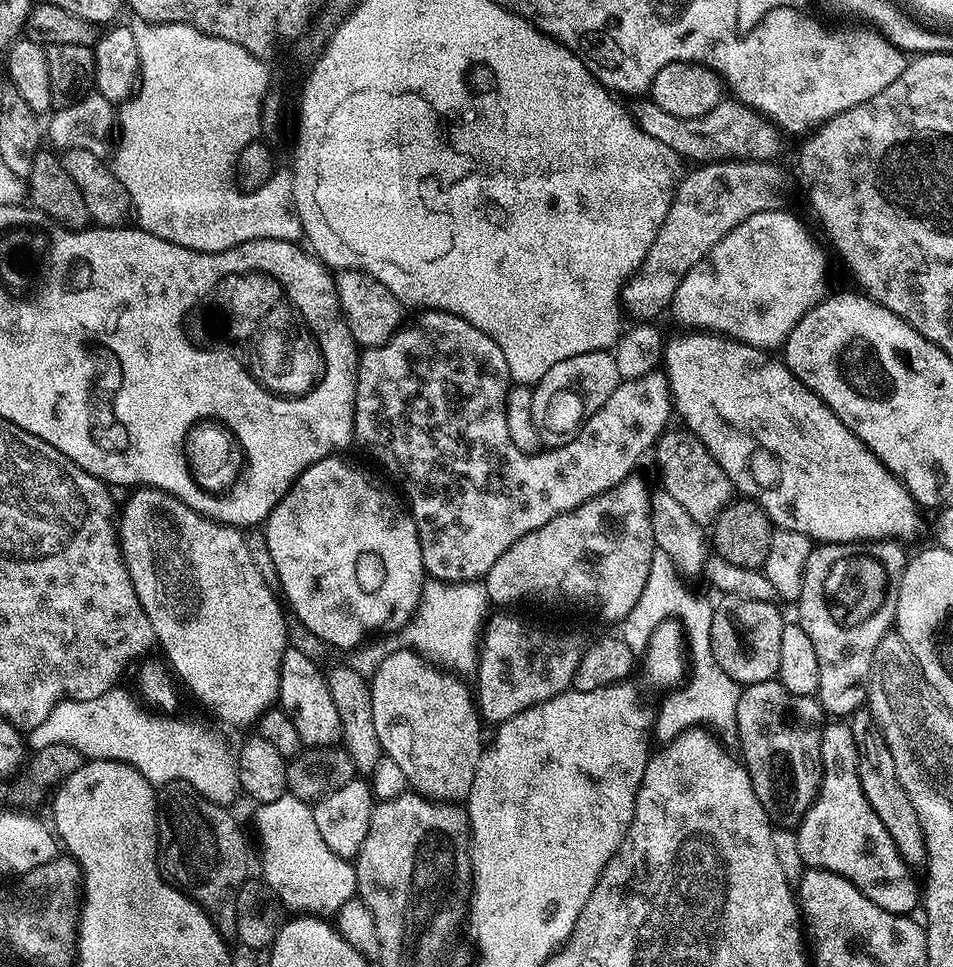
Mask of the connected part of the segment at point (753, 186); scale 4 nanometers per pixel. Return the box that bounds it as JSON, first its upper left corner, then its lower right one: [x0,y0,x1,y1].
[620,160,788,322]

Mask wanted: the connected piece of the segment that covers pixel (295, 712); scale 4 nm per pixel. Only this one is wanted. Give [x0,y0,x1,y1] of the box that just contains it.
[279,646,340,748]

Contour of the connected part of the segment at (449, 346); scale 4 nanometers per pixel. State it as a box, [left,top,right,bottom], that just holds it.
[354,310,674,582]

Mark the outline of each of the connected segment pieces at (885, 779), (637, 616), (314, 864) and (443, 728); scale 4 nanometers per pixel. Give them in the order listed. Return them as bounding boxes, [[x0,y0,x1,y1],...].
[[850,707,928,870],[618,548,742,742],[256,794,356,918],[370,650,482,802]]

